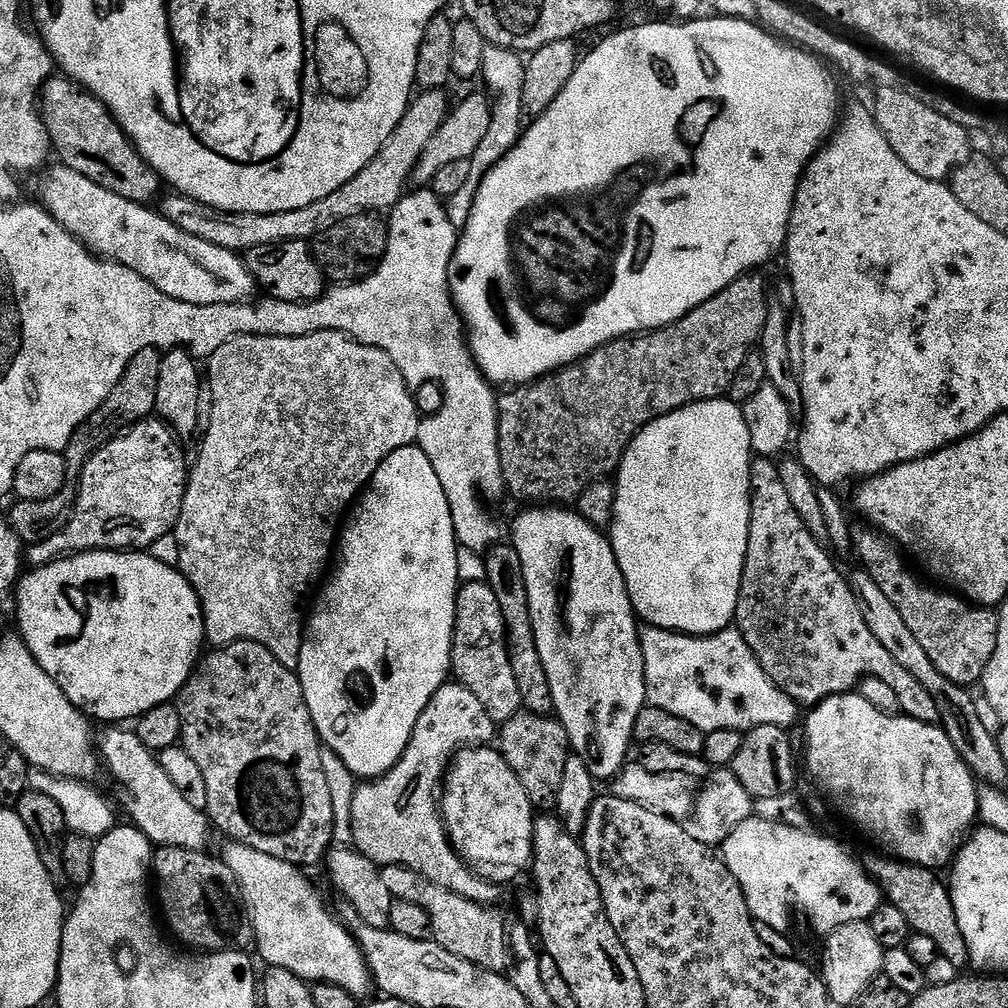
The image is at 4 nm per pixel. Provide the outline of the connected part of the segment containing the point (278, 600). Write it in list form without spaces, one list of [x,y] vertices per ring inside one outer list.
[[[311,332],[308,336],[236,336],[230,342],[218,346],[218,350],[207,357],[206,384],[212,389],[212,410],[206,420],[208,433],[205,434],[204,441],[200,444],[200,453],[196,460],[194,456],[194,463],[190,468],[188,489],[174,529],[180,547],[178,567],[200,599],[204,611],[204,634],[209,645],[223,646],[232,644],[235,640],[253,640],[265,644],[276,655],[278,662],[282,662],[282,666],[296,670],[300,666],[306,605],[325,575],[324,567],[333,559],[342,521],[361,493],[371,485],[374,474],[378,466],[382,466],[384,459],[394,454],[394,450],[415,445],[422,417],[416,408],[413,389],[409,388],[392,359],[374,346],[359,344],[345,332]]]

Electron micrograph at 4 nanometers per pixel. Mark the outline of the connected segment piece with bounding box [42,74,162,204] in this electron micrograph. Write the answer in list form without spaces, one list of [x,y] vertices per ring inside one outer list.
[[[53,75],[42,89],[42,115],[48,136],[52,139],[55,159],[57,156],[60,159],[57,161],[63,167],[75,170],[77,174],[82,174],[85,178],[90,178],[90,182],[102,186],[102,190],[111,190],[112,193],[118,194],[118,198],[133,200],[136,204],[148,204],[152,202],[152,199],[155,201],[161,195],[160,175],[138,154],[136,147],[129,142],[128,135],[120,129],[120,124],[113,119],[108,107],[81,85],[63,75]]]

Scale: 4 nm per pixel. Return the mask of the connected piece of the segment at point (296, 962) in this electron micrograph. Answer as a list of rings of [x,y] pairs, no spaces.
[[[245,844],[225,845],[224,865],[235,874],[240,885],[246,915],[252,923],[254,948],[260,951],[268,968],[290,970],[309,982],[333,984],[357,998],[373,991],[372,974],[355,935],[337,917],[337,921],[332,917],[331,910],[301,869]]]

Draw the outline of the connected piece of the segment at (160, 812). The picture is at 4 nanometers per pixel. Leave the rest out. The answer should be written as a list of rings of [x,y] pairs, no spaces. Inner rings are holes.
[[[108,726],[98,736],[98,755],[103,767],[124,787],[128,795],[128,812],[132,815],[131,823],[140,829],[153,845],[162,848],[185,848],[195,852],[203,852],[209,846],[208,828],[210,821],[201,809],[190,806],[186,798],[182,798],[182,790],[166,778],[166,770],[162,770],[159,759],[146,746],[142,746],[135,731],[124,726]]]

